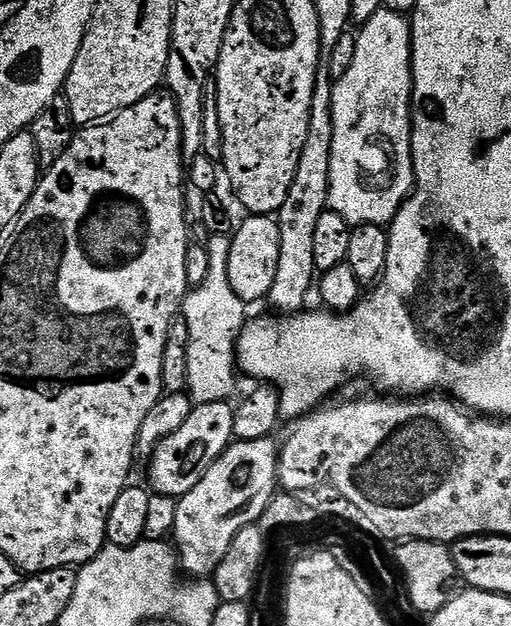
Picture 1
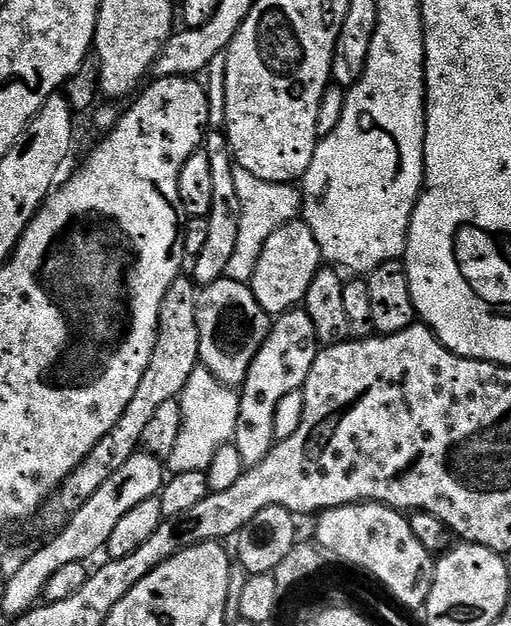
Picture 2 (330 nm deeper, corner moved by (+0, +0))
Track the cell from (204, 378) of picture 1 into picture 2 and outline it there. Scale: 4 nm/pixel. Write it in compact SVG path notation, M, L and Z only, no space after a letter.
M198 366L186 382L183 392L178 397L182 410L182 426L178 430L178 442L166 458L169 473L187 474L190 470L207 472L214 454L224 444L232 442L234 426L238 426L240 393L237 389L226 386L210 374L203 366Z

